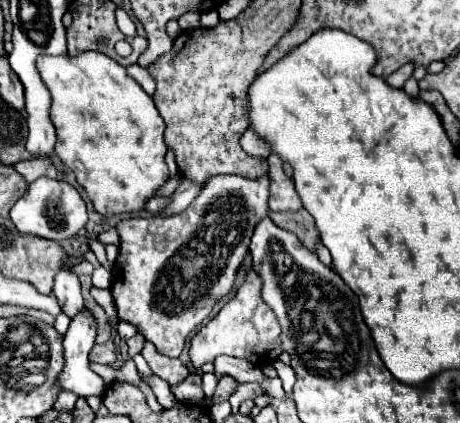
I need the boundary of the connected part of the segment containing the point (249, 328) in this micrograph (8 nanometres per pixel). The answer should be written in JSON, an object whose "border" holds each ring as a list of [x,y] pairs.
{"border":[[[251,265],[245,275],[245,281],[235,291],[235,295],[223,305],[223,309],[215,315],[215,319],[209,321],[191,339],[189,357],[197,369],[209,361],[215,361],[215,357],[219,357],[219,355],[241,357],[241,359],[249,359],[255,365],[265,365],[265,363],[271,363],[273,357],[283,353],[281,325],[279,325],[275,313],[271,311],[271,307],[263,301],[261,287],[263,287],[263,281]]]}

